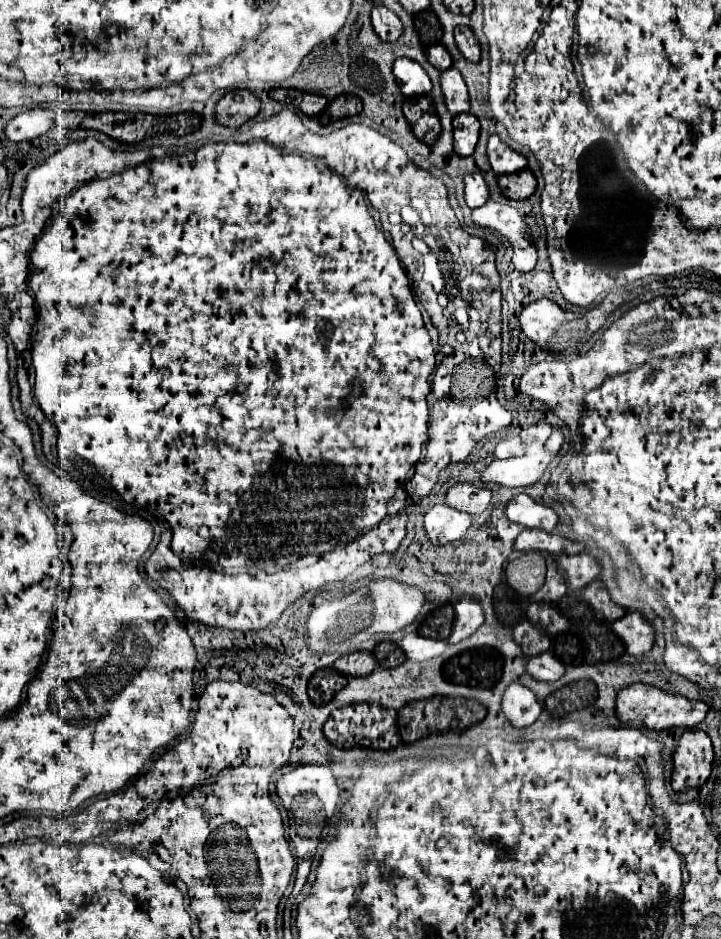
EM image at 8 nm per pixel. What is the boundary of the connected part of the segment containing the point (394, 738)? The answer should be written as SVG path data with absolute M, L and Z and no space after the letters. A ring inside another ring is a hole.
M366 703L336 709L324 725L324 735L332 745L336 745L340 749L356 749L356 747L362 747L362 749L396 749L400 743L396 713L382 709L378 705L366 705Z

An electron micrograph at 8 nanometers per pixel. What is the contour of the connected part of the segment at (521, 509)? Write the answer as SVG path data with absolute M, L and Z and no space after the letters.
M524 493L512 497L506 503L504 513L506 513L508 521L522 525L522 527L530 527L530 529L552 531L558 523L558 515L550 507L536 503L534 499L530 499Z

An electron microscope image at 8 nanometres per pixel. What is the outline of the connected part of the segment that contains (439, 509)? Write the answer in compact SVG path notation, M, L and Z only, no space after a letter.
M434 505L424 515L424 531L428 533L428 539L432 545L448 545L452 541L458 541L466 535L472 519L466 513L454 511L446 505Z

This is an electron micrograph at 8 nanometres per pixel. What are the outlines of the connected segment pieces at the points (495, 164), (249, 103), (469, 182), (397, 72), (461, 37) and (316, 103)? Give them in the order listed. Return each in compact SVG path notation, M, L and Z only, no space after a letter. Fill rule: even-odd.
M490 135L486 153L488 153L488 161L490 161L492 169L498 175L500 173L514 173L514 171L520 171L526 167L526 159L520 153L512 151L506 143L502 143L498 135Z
M250 91L226 93L216 105L216 123L226 127L240 127L252 119L260 109L260 101Z
M472 173L472 175L466 175L464 177L464 199L466 199L466 205L470 209L476 209L480 205L486 203L488 199L488 187L486 187L486 181L482 179L480 173Z
M400 57L394 61L392 67L392 75L402 91L402 95L412 97L412 95L426 95L432 89L430 77L426 75L426 71L412 59Z
M462 25L456 27L454 39L456 39L456 45L458 45L458 49L466 61L472 61L472 63L480 61L480 45L478 45L470 27L462 27Z
M300 93L300 101L298 101L298 95L294 95L294 103L300 107L300 111L304 113L304 115L308 115L308 117L316 117L322 109L324 109L324 105L328 103L328 99L324 99L324 97L320 97L320 95L312 95L312 93Z

